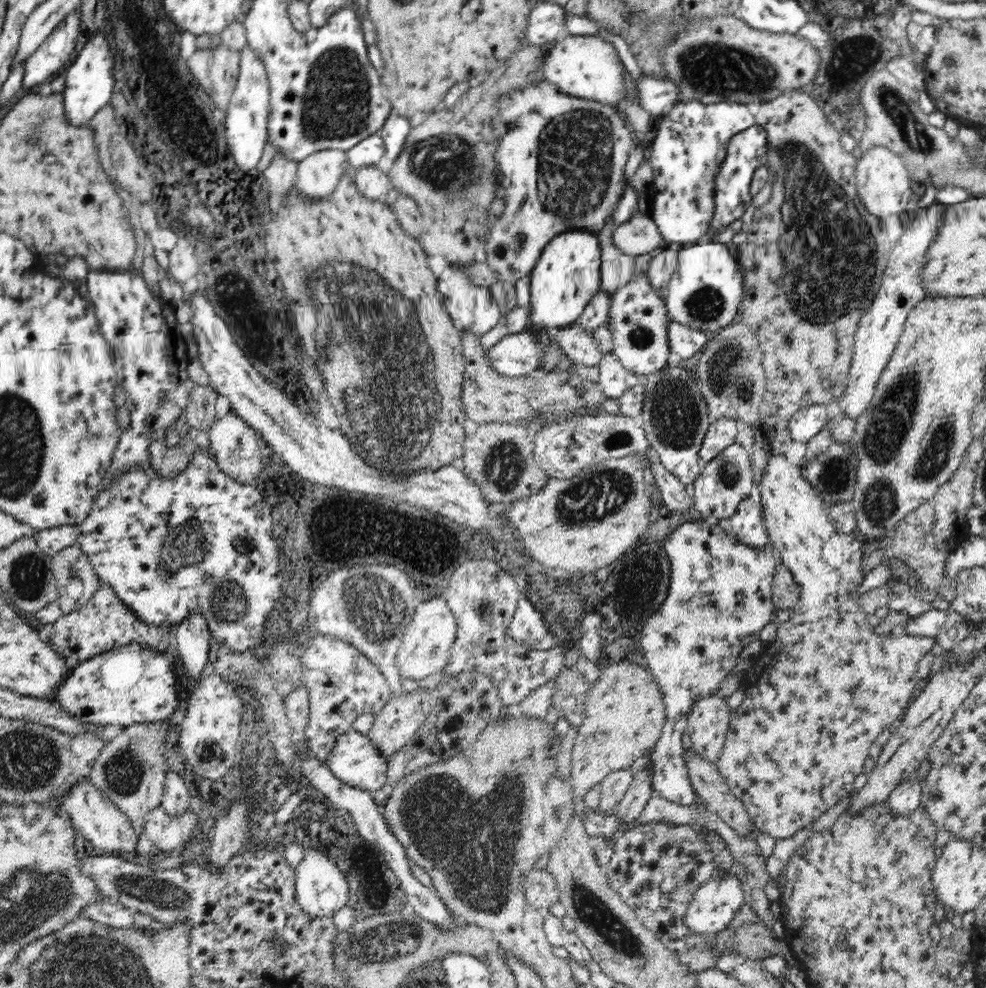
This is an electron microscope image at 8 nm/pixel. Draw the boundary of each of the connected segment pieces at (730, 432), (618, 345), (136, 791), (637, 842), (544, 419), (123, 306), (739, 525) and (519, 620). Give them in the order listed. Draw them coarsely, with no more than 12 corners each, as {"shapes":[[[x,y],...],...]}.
{"shapes":[[[741,422],[710,424],[699,452],[702,468],[736,444]],[[647,271],[609,293],[612,352],[640,376],[666,368],[664,290]],[[169,722],[105,743],[92,784],[138,837],[161,805]],[[655,821],[615,842],[603,871],[670,950],[709,947],[683,914],[716,874],[703,836]],[[463,330],[467,418],[529,422],[601,414],[599,382],[555,368],[498,374]],[[89,269],[126,390],[101,490],[150,468],[197,384],[167,295],[142,271]],[[754,495],[730,518],[733,538],[766,550],[771,544]],[[524,595],[506,636],[536,651],[556,648],[558,634]]]}

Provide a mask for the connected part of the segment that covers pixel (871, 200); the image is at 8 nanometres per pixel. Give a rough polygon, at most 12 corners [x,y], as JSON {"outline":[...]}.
{"outline":[[884,146],[858,152],[855,185],[870,214],[896,221],[914,178]]}

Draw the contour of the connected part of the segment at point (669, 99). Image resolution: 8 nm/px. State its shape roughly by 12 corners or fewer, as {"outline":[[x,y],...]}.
{"outline":[[643,76],[636,89],[652,117],[680,102],[682,85]]}

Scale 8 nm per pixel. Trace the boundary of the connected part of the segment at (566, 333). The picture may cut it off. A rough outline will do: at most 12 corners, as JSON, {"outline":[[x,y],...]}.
{"outline":[[578,322],[556,340],[580,369],[599,366],[603,353]]}

